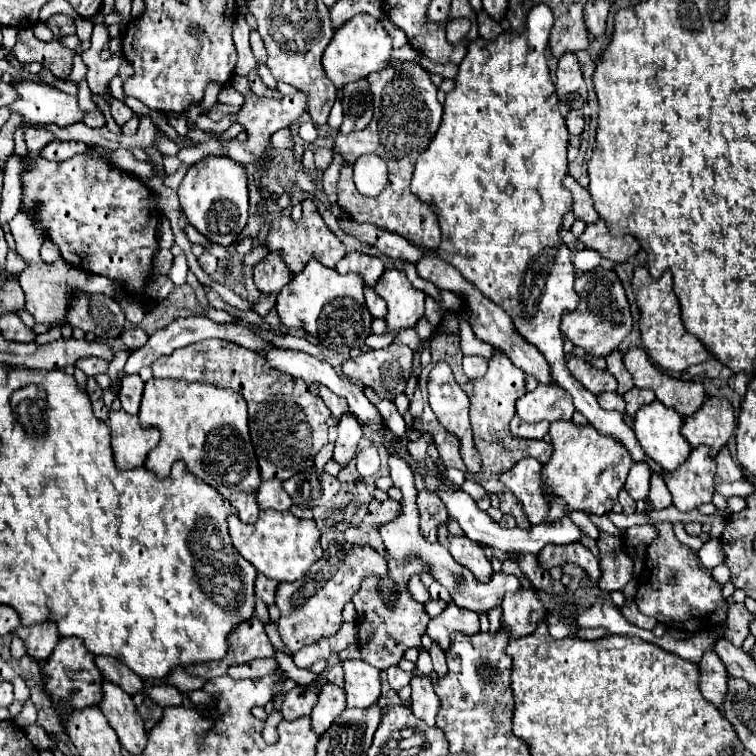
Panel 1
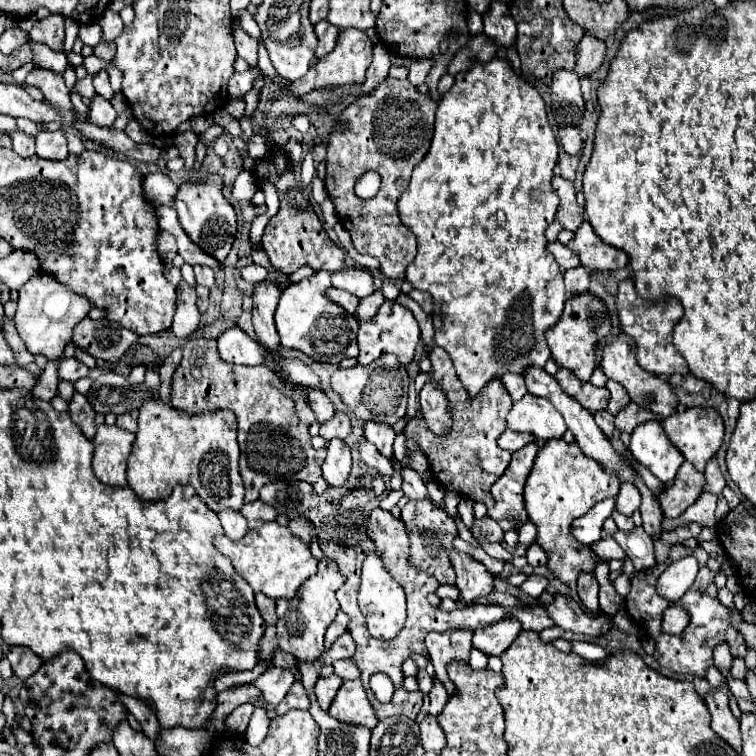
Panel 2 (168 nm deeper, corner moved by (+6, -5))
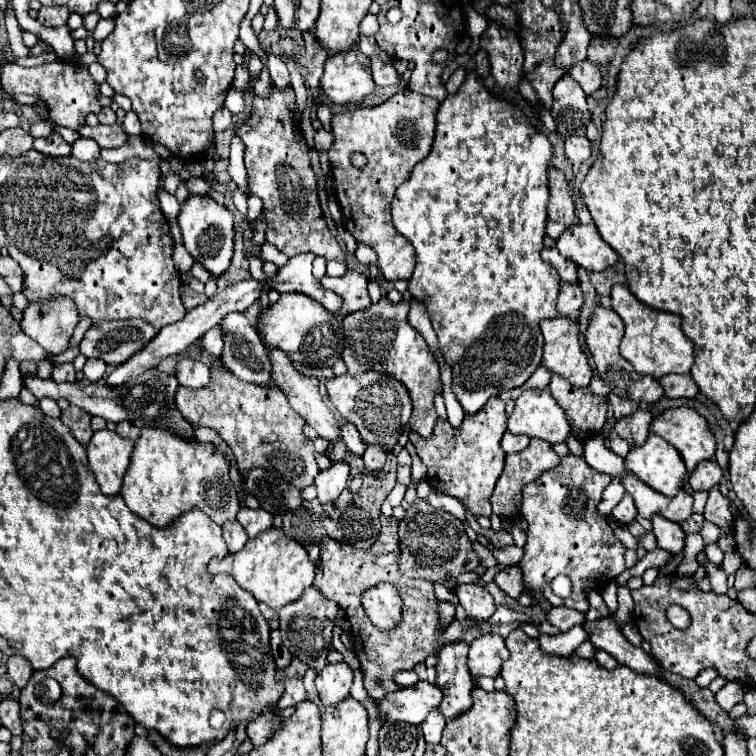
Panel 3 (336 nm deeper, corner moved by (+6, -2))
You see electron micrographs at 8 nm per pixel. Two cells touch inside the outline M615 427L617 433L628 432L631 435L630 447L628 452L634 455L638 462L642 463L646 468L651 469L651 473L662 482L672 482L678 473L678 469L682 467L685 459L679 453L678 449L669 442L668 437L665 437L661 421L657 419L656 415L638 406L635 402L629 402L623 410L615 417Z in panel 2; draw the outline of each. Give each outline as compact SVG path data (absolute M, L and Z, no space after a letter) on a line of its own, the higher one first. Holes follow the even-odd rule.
M631 401L615 417L615 427L617 433L628 432L629 435L632 435L632 431L640 424L656 419L656 415L651 410L642 408Z
M659 419L644 422L632 431L628 452L662 482L672 482L685 459L665 437Z

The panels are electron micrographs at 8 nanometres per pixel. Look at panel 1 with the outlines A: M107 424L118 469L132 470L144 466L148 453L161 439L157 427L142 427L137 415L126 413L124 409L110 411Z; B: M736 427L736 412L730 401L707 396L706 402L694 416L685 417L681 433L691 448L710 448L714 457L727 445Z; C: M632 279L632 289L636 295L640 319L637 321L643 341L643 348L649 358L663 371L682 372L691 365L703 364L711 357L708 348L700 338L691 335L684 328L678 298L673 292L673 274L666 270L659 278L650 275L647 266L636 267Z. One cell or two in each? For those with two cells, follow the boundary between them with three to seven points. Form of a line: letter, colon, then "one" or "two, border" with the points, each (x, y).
A: one
B: one
C: one

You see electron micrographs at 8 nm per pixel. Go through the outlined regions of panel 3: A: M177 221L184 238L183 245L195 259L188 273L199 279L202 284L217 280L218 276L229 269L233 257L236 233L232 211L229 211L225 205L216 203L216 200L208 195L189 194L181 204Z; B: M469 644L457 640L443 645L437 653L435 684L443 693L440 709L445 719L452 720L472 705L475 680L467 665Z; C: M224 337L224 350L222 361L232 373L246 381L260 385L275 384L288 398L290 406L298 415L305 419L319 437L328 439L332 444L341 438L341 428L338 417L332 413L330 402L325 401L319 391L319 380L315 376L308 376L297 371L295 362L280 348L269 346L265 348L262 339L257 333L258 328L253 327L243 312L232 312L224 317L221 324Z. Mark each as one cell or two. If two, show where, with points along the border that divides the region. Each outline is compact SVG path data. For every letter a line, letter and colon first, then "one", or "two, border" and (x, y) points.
A: two, border (195, 262), (200, 262), (216, 278)
B: one
C: two, border (266, 348), (266, 356), (270, 364), (270, 378), (273, 383)

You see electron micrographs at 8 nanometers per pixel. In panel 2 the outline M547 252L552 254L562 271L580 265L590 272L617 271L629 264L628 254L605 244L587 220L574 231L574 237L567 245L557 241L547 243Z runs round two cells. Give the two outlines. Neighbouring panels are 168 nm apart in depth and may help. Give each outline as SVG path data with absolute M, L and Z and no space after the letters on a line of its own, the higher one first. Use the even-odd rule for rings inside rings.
M587 220L574 231L574 237L567 245L568 249L580 259L580 265L590 272L617 271L629 264L628 254L620 248L605 244L594 233Z
M561 242L547 243L547 252L552 254L562 271L580 266L580 259L568 249L568 245L561 244Z

